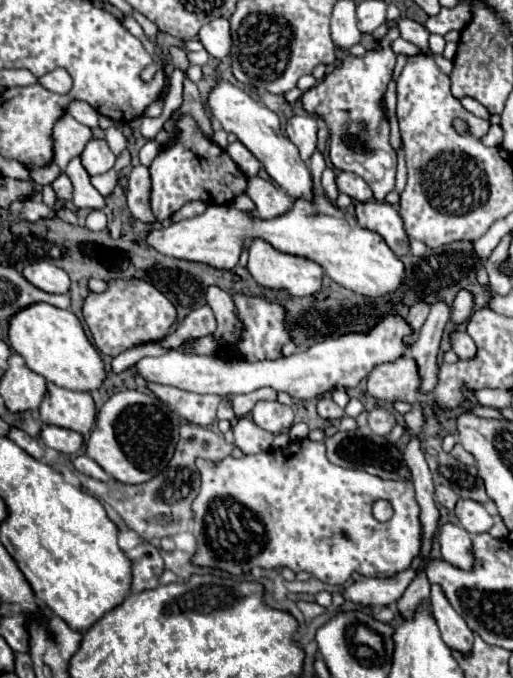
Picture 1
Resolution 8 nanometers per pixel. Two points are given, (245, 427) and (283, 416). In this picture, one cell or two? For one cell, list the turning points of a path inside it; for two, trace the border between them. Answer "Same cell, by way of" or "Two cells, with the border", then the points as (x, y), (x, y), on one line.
Two cells, with the border (250, 414), (252, 420), (260, 428), (275, 435)

